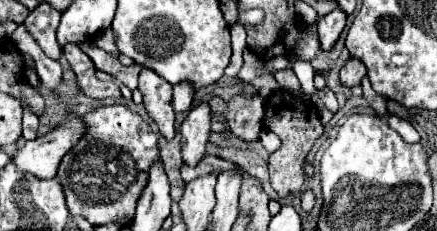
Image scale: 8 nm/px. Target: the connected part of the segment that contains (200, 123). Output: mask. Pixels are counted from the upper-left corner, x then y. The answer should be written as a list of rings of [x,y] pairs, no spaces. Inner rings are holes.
[[[198,104],[192,108],[188,118],[180,126],[180,148],[182,148],[182,160],[188,166],[196,166],[202,156],[204,148],[210,136],[210,106]]]

